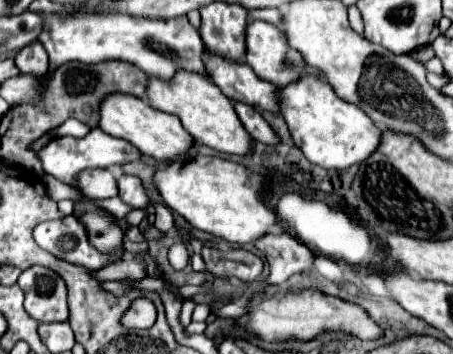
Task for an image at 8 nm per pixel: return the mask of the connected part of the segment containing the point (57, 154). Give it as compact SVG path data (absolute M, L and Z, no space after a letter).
M100 127L92 129L82 139L76 139L76 137L56 137L42 151L38 151L38 155L42 159L42 165L44 165L46 173L54 175L58 181L62 181L68 187L78 189L78 193L80 193L80 187L76 185L76 179L78 179L78 175L82 171L86 171L86 169L108 169L112 165L120 165L122 167L122 165L138 161L142 157L142 153L134 145L130 145L124 139L118 139L118 137L112 137L112 135L104 133Z

